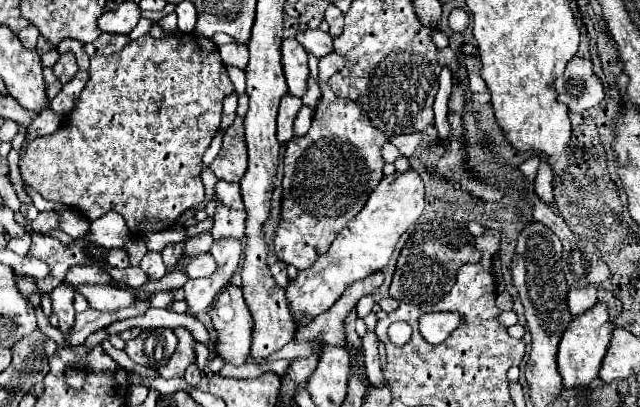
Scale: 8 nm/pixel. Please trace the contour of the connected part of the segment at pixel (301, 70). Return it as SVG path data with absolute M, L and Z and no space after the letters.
M294 39L282 41L282 63L288 83L288 91L302 97L308 89L308 55L304 47Z

